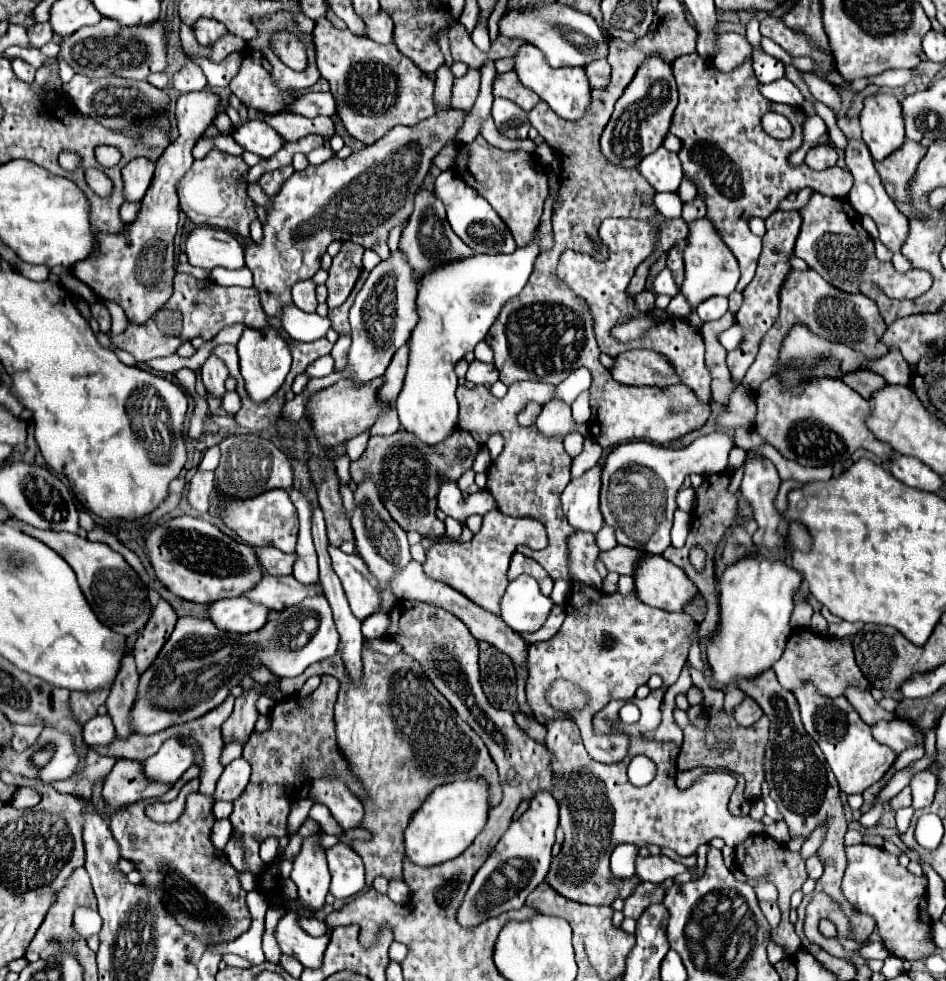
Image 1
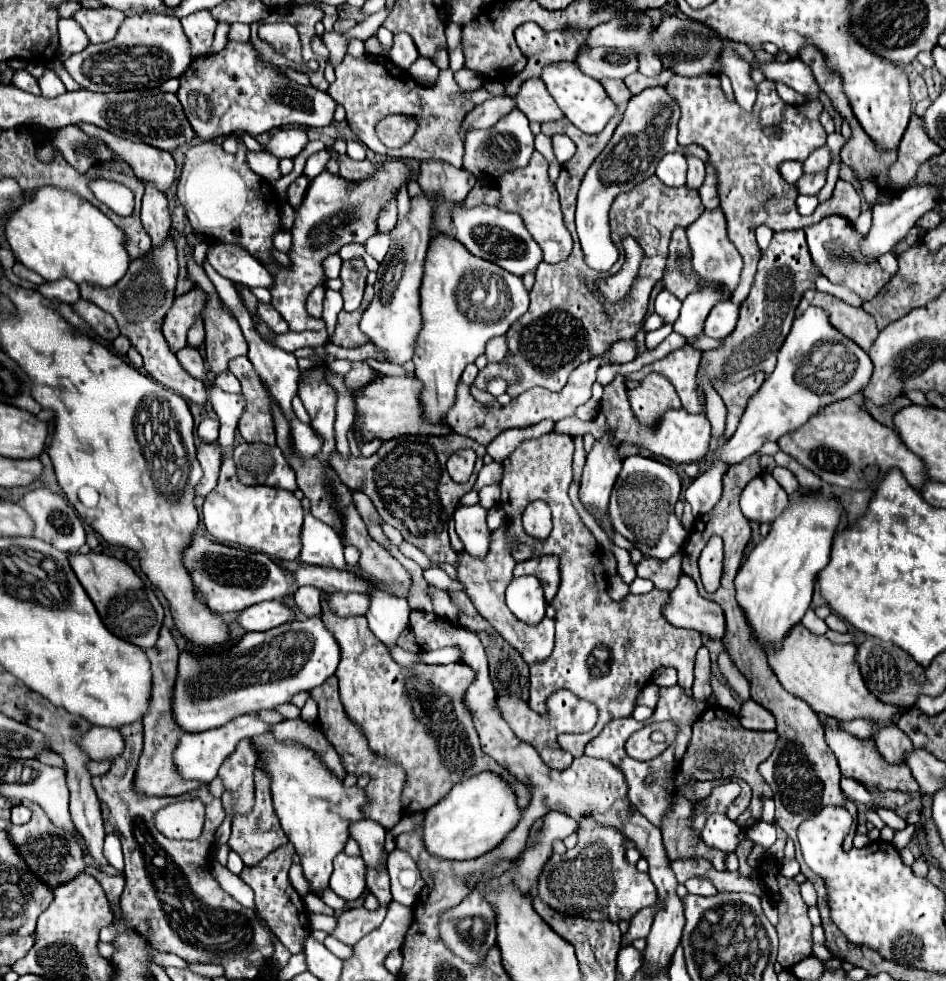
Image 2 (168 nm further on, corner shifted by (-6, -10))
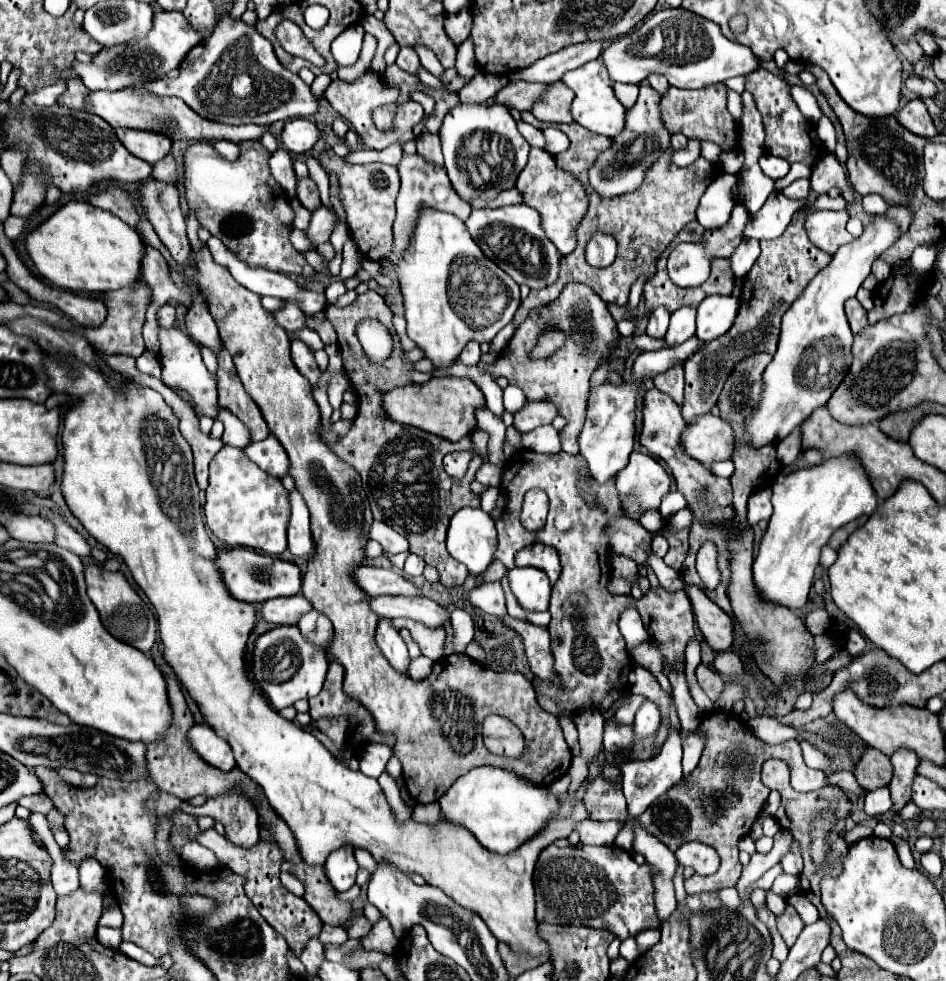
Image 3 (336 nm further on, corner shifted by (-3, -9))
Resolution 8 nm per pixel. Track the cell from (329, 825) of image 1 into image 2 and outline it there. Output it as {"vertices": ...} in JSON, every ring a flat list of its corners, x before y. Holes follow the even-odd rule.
{"vertices":[[368,868,366,870,366,886,378,898,380,906,390,904,390,900,392,900,390,878,388,878,388,872,384,868]]}

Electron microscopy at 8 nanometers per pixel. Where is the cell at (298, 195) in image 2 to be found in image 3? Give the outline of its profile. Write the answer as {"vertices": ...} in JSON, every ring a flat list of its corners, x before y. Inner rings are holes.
{"vertices":[[303,177,303,179,297,179,297,199,301,201,301,205,309,211,317,209,321,205,319,201,319,191,317,191,317,185,311,177]]}

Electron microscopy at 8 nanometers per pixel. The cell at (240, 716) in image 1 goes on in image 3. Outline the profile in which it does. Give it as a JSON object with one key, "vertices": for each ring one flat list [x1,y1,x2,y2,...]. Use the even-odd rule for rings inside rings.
{"vertices":[[227,791,227,795,219,795,219,799,209,799,203,807,183,803,181,809,193,815,209,815,223,823,225,837,239,847,253,847,259,841,257,809,251,799,239,795,239,791]]}

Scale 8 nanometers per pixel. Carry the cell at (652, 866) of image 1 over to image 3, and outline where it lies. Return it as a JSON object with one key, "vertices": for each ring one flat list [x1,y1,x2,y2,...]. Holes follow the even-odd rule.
{"vertices":[[685,843,675,851,675,857,679,865,693,867,695,873,708,876,715,873,720,866,720,858,713,847,707,847,705,843]]}

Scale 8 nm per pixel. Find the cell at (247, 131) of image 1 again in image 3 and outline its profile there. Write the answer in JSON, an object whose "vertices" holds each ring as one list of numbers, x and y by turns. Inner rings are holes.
{"vertices":[[291,119,281,131,281,147,295,155,311,151,319,139,321,133,317,131,317,125,309,119]]}

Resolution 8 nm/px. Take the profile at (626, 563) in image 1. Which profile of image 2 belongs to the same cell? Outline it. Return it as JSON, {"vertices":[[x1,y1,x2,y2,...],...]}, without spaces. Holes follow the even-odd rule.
{"vertices":[[676,552,668,560,658,560,658,558,644,558,638,566,636,572,640,578,648,578,654,582,656,588,662,590,674,590,678,584,678,578,682,576,682,552]]}

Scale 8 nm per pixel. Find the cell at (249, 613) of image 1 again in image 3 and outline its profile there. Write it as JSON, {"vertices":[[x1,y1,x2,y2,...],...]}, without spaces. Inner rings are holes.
{"vertices":[[303,595,269,599,259,607,259,617,273,625,297,625,303,613,311,609,311,603]]}

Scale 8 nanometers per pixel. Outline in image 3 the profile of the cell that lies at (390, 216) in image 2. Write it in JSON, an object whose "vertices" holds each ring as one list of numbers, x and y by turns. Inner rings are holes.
{"vertices":[[327,151,321,159,321,165,333,169,341,185,341,201,351,225,353,241,357,243,365,259,381,261,391,251,391,225,395,221,395,199,399,193,399,173,395,167,385,163,367,163,367,165,349,165,333,151]]}

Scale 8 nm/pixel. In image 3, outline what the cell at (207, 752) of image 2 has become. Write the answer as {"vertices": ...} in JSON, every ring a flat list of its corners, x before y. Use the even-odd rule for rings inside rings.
{"vertices":[[193,725,189,729,189,743,205,763,221,771,231,771,235,767,233,751,225,739,221,739,209,725]]}

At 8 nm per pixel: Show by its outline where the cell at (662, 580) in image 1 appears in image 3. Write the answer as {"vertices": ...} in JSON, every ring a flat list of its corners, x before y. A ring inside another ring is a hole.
{"vertices":[[685,585,685,593,691,599,693,615,699,625,699,631,703,633,705,641,715,651,727,651,733,645,733,625,731,617,725,615,723,609,719,609,701,589]]}

